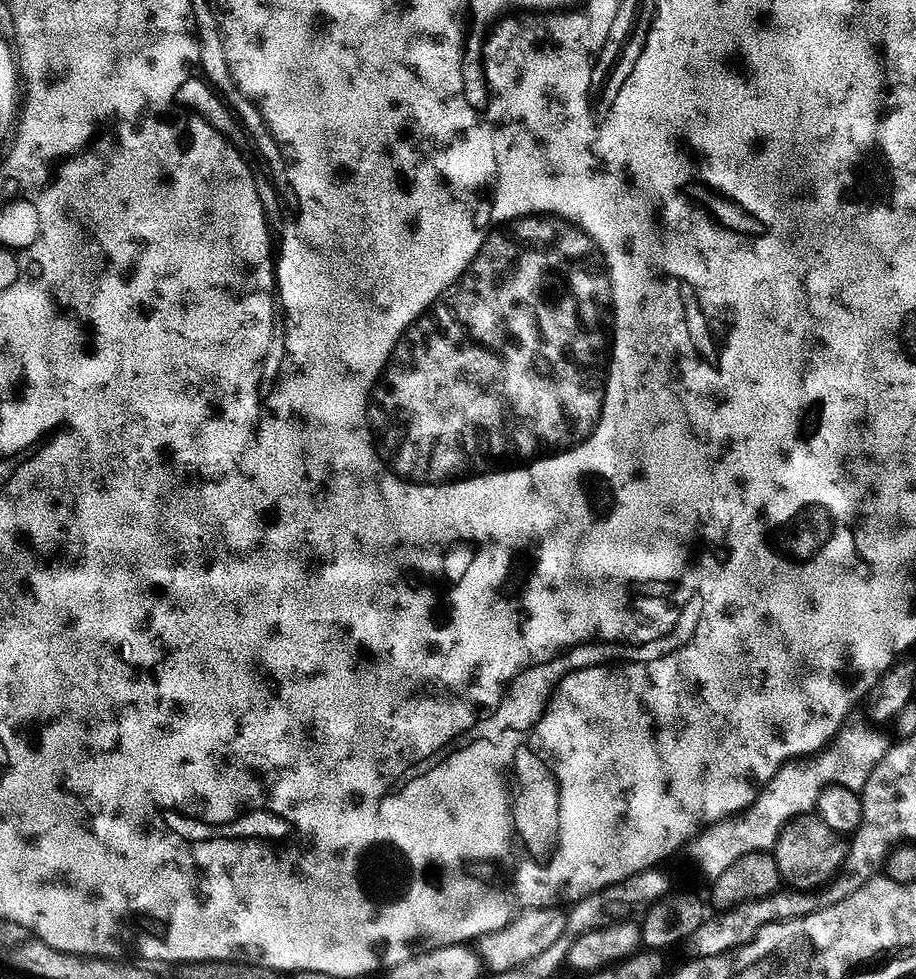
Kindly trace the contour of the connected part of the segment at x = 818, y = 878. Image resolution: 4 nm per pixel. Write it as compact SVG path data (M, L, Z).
M808 814L797 818L780 832L774 849L780 879L796 890L819 890L841 871L846 860L846 844L826 822Z

